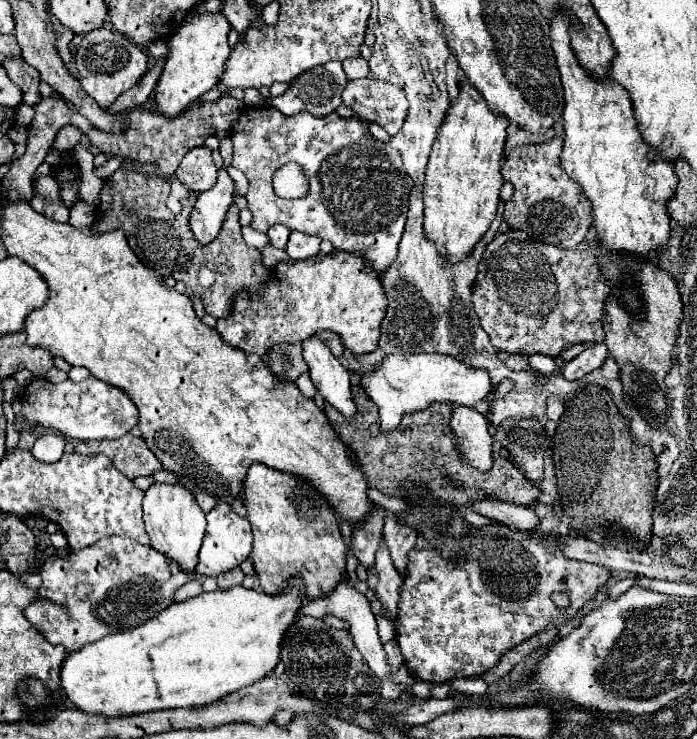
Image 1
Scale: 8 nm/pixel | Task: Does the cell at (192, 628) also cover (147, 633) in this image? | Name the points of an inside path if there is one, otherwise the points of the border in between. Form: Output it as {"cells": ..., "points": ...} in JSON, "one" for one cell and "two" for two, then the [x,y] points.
{"cells":"one","points":[[170,624]]}

